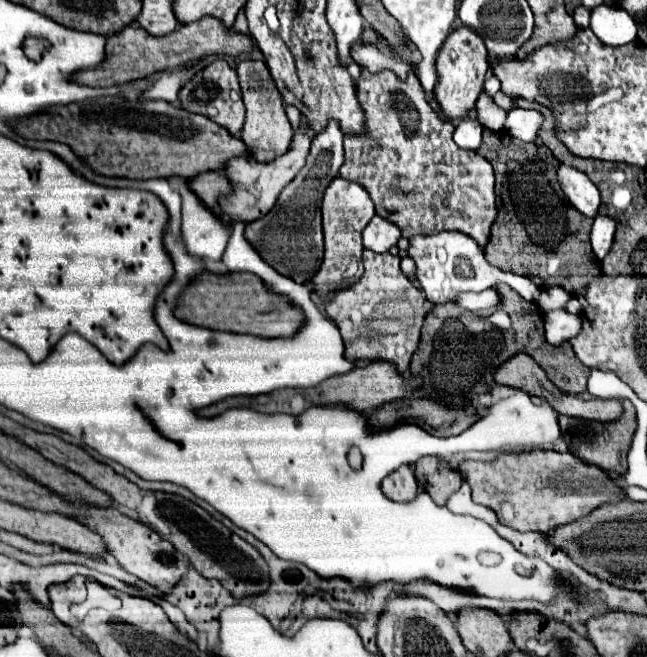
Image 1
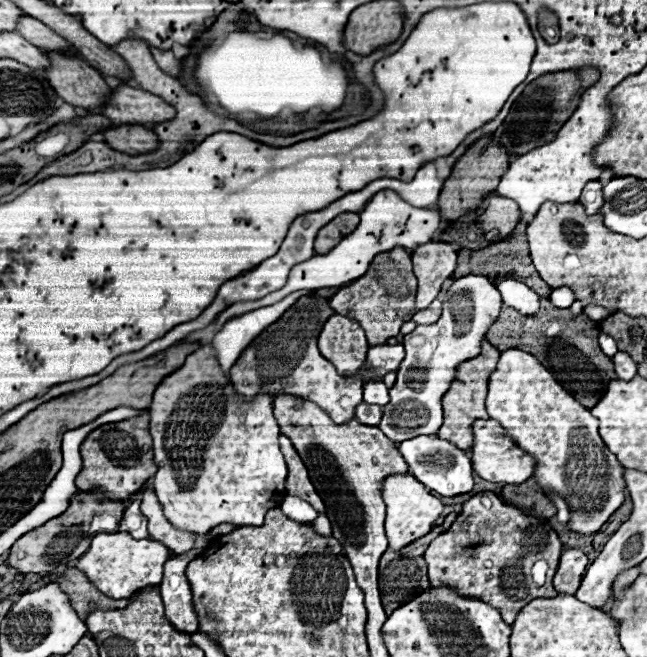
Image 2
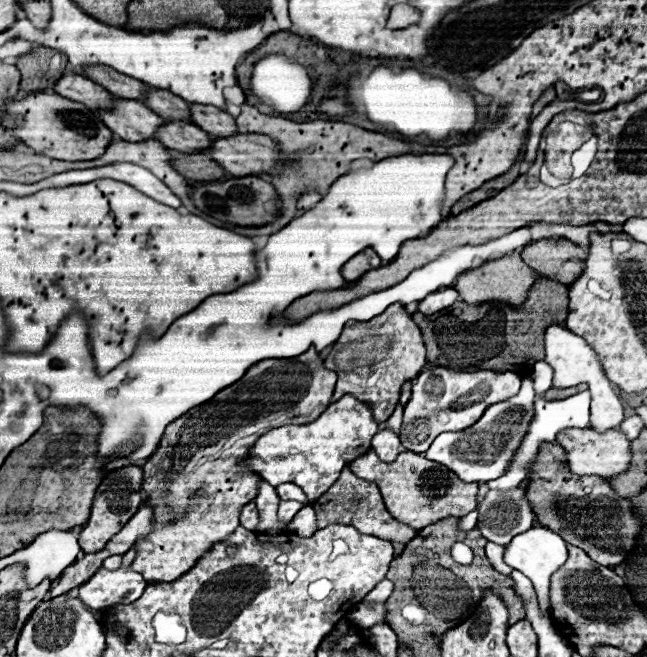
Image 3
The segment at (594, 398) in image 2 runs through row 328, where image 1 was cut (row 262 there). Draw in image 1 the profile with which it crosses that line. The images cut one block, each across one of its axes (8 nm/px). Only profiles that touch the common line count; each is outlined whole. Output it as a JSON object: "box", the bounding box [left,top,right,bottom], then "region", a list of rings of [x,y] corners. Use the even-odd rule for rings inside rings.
{"box":[476,130,602,296],"region":[[[484,130],[482,144],[476,150],[480,156],[490,160],[496,172],[496,204],[498,204],[498,218],[492,226],[492,238],[486,246],[486,260],[506,272],[520,274],[530,278],[540,288],[552,288],[562,286],[568,294],[582,296],[586,290],[586,284],[592,282],[594,276],[602,274],[598,258],[594,258],[588,238],[588,228],[592,224],[590,218],[582,216],[572,208],[572,204],[566,200],[566,194],[560,190],[556,170],[558,160],[544,144],[524,144],[520,140],[514,140],[506,132],[494,134],[490,130]]]}

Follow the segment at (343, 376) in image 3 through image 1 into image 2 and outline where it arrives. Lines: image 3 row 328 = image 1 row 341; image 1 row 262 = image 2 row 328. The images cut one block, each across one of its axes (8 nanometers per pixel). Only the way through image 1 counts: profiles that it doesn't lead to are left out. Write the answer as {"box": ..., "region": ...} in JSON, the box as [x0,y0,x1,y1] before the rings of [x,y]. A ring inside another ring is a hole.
{"box":[330,248,416,346],"region":[[[394,248],[390,252],[378,254],[362,278],[342,286],[332,296],[330,306],[334,308],[336,314],[356,320],[366,330],[370,346],[378,346],[398,336],[400,326],[414,316],[414,300],[416,300],[416,278],[412,272],[410,254],[402,248]]]}

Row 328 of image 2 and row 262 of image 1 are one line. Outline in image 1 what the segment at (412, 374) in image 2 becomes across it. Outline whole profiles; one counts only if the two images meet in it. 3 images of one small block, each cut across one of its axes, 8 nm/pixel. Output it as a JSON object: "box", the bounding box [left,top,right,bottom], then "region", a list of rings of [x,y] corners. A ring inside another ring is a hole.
{"box":[408,232,540,304],"region":[[[438,232],[434,236],[412,236],[408,256],[416,262],[416,278],[426,298],[432,304],[456,302],[460,292],[482,292],[496,286],[498,282],[506,282],[512,290],[516,290],[522,298],[530,302],[538,302],[540,298],[540,288],[534,282],[530,282],[526,276],[518,276],[518,274],[510,274],[510,272],[502,272],[500,268],[494,268],[484,258],[484,252],[478,248],[478,244],[462,232]]]}

